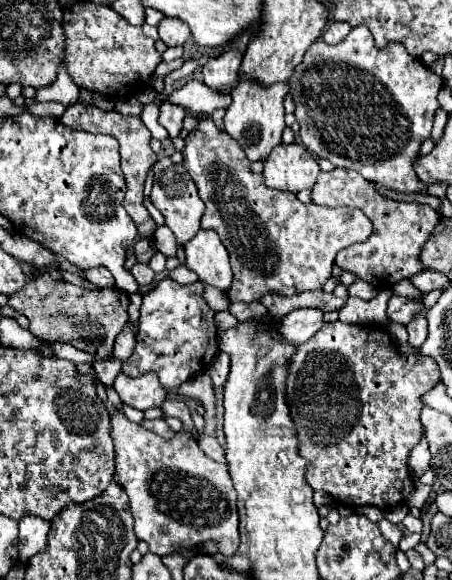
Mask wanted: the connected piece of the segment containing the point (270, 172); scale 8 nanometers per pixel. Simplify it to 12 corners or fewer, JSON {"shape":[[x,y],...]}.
{"shape":[[299,143],[277,145],[265,161],[265,183],[303,191],[321,173]]}

